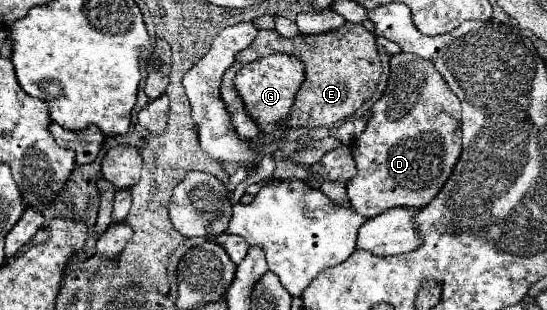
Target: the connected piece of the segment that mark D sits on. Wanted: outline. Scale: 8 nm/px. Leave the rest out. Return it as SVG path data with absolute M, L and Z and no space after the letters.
M405 54L391 58L391 74L385 94L375 102L373 116L365 132L351 144L353 158L357 162L357 176L347 184L347 196L357 214L373 218L387 208L427 206L439 192L439 188L451 176L461 154L461 104L449 90L443 76L435 66L417 54Z

